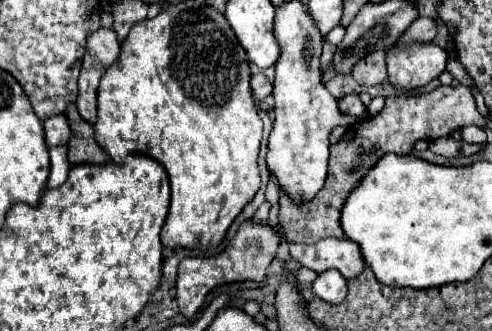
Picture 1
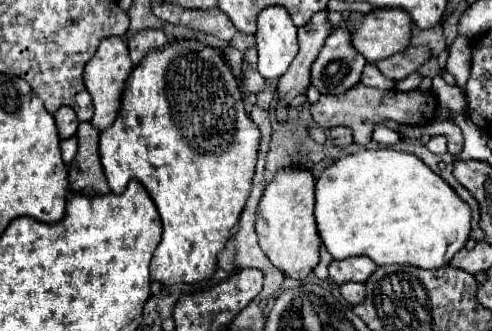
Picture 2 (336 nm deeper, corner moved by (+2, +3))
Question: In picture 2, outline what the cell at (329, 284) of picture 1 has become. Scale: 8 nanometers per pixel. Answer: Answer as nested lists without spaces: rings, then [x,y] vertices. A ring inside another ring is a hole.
[[[344,282],[340,284],[340,294],[342,298],[346,298],[350,304],[358,304],[364,296],[364,284],[356,284],[356,282]]]

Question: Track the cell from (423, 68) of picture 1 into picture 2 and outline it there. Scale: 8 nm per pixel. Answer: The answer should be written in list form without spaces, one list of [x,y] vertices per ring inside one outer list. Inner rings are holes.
[[[402,8],[372,10],[352,32],[354,48],[368,60],[378,62],[404,52],[412,38],[412,20]]]

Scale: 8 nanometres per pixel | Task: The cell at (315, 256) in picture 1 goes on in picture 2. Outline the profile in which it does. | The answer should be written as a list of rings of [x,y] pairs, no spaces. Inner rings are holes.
[[[358,256],[358,258],[346,258],[346,260],[332,260],[328,266],[328,274],[330,274],[330,280],[334,280],[336,284],[366,282],[366,278],[376,268],[378,266],[370,258]]]

